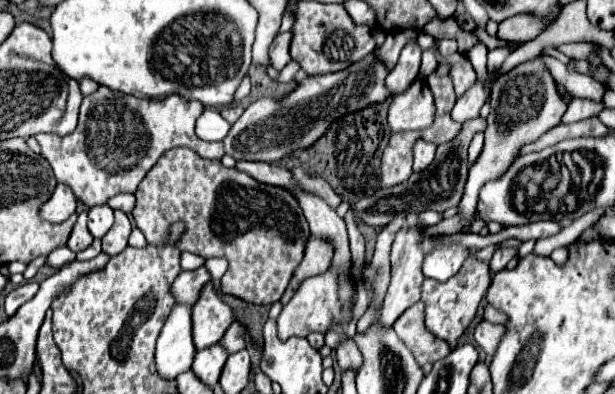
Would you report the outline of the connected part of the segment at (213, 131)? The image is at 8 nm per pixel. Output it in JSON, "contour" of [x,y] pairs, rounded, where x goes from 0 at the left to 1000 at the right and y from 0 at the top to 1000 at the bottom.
{"contour":[[[332,274],[319,305],[319,340],[328,355],[364,355],[374,315],[358,294],[351,274]]]}

